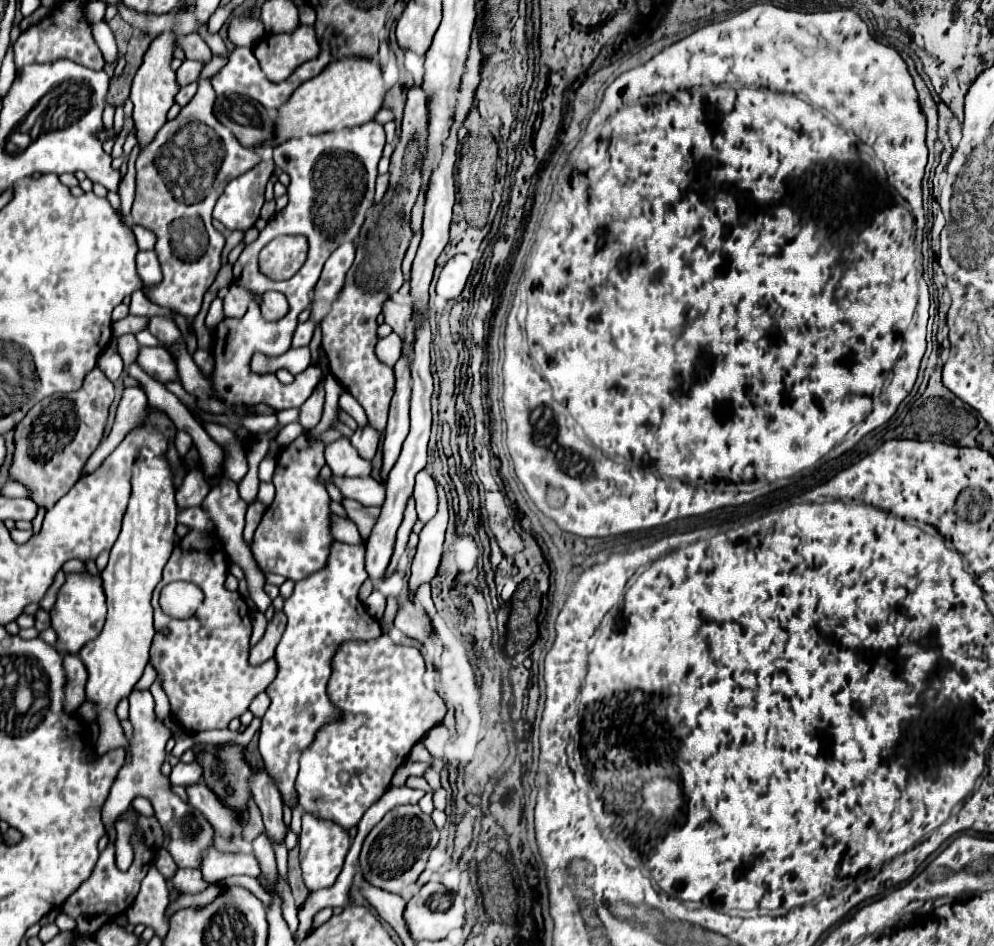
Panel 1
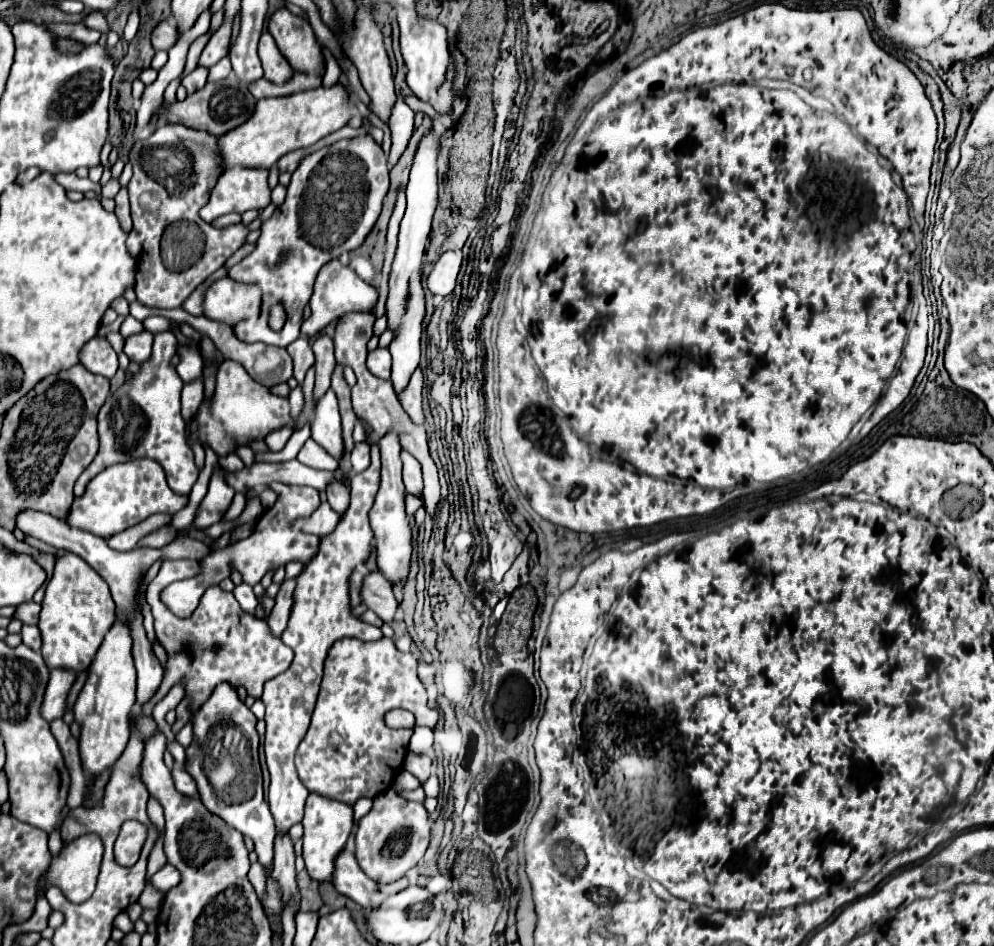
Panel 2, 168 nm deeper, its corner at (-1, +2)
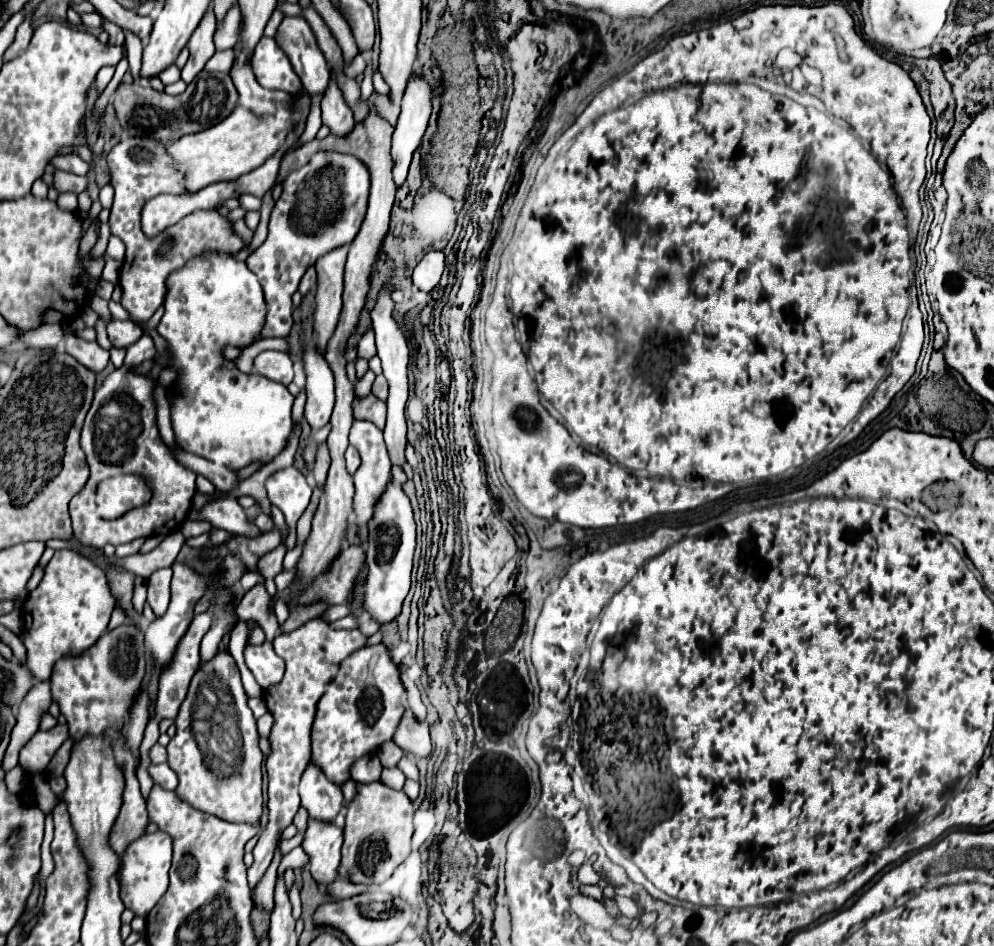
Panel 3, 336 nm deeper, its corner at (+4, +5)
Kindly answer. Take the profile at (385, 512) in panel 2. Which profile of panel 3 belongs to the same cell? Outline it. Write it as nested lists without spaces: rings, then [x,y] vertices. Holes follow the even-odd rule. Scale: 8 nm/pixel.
[[[390,480],[386,490],[374,504],[372,518],[368,520],[368,550],[366,550],[368,576],[364,586],[364,604],[368,616],[376,618],[380,624],[394,620],[400,614],[402,600],[410,590],[414,546],[416,546],[416,526],[412,518],[410,500],[404,494],[402,486]]]

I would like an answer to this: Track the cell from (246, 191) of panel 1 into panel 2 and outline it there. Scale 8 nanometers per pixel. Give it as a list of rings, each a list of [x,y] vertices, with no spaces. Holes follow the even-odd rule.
[[[235,167],[235,169],[227,169],[223,171],[223,175],[219,177],[215,189],[211,191],[211,199],[209,203],[199,211],[199,217],[207,223],[211,223],[213,219],[227,215],[227,213],[245,213],[247,209],[255,209],[255,203],[271,203],[271,189],[267,185],[267,169],[245,169],[245,167]]]

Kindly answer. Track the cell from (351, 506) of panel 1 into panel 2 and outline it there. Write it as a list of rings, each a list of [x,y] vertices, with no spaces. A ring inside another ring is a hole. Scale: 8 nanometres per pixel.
[[[331,483],[331,487],[327,487],[327,499],[333,511],[343,513],[349,507],[349,489],[343,487],[343,483]]]

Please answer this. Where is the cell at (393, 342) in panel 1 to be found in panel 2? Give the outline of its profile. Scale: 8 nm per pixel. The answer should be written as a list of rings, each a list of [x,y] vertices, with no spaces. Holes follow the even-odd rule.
[[[375,349],[373,353],[369,353],[367,369],[379,379],[389,379],[391,377],[391,353],[387,349]]]

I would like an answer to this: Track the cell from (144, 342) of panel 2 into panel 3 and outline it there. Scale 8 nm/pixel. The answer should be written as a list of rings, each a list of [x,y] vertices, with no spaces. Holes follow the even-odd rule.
[[[114,320],[114,324],[110,324],[110,328],[106,328],[106,330],[108,330],[110,342],[116,348],[128,348],[134,342],[138,342],[138,338],[144,334],[138,324],[134,324],[134,322],[120,322],[120,320]]]

